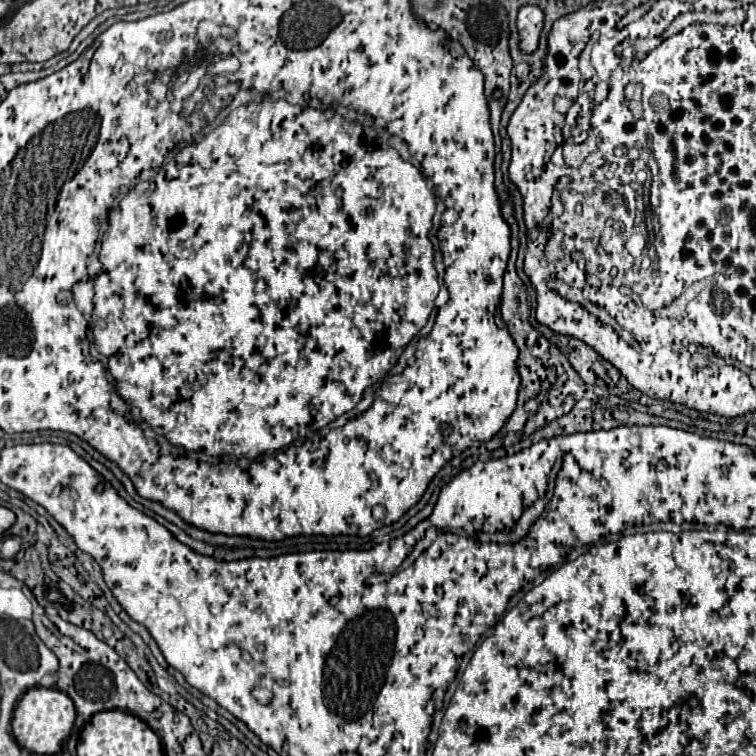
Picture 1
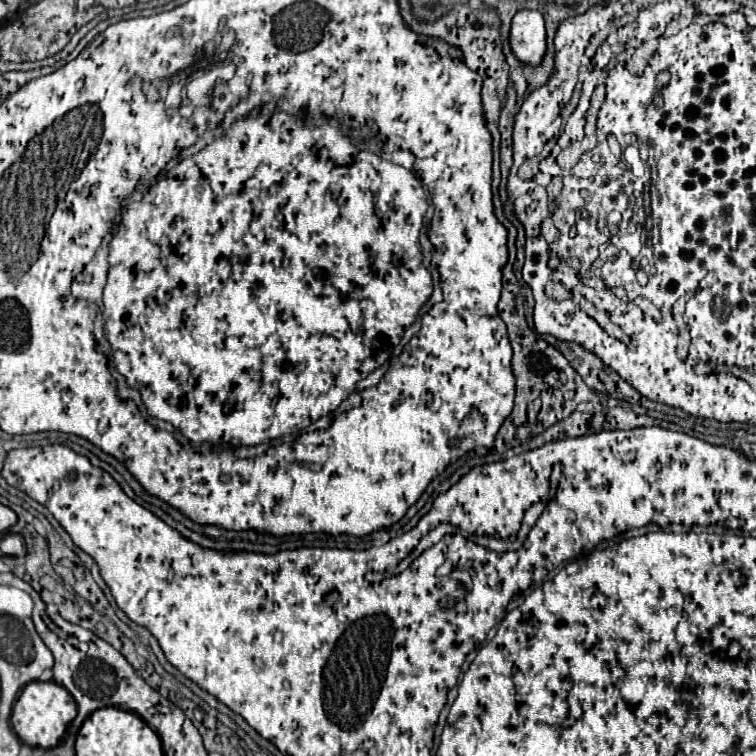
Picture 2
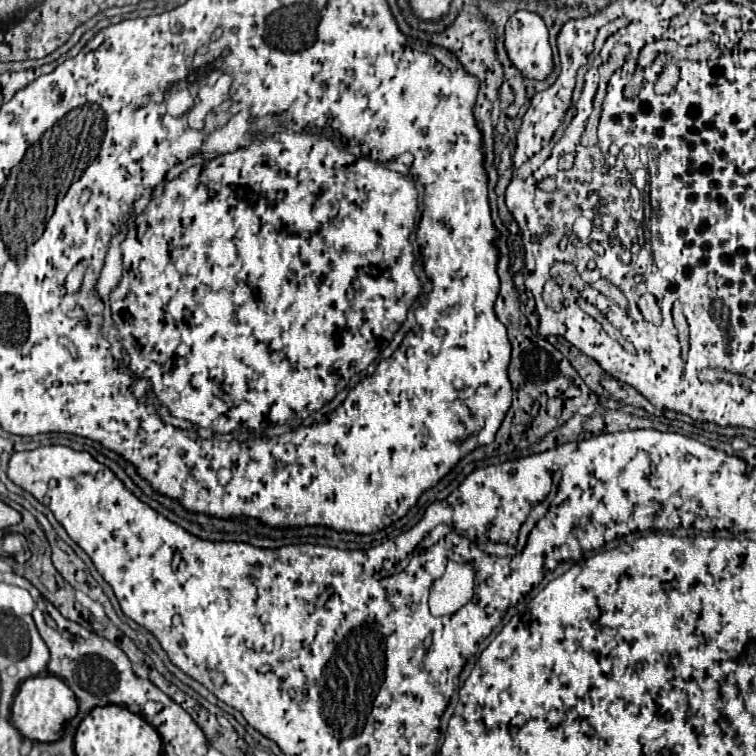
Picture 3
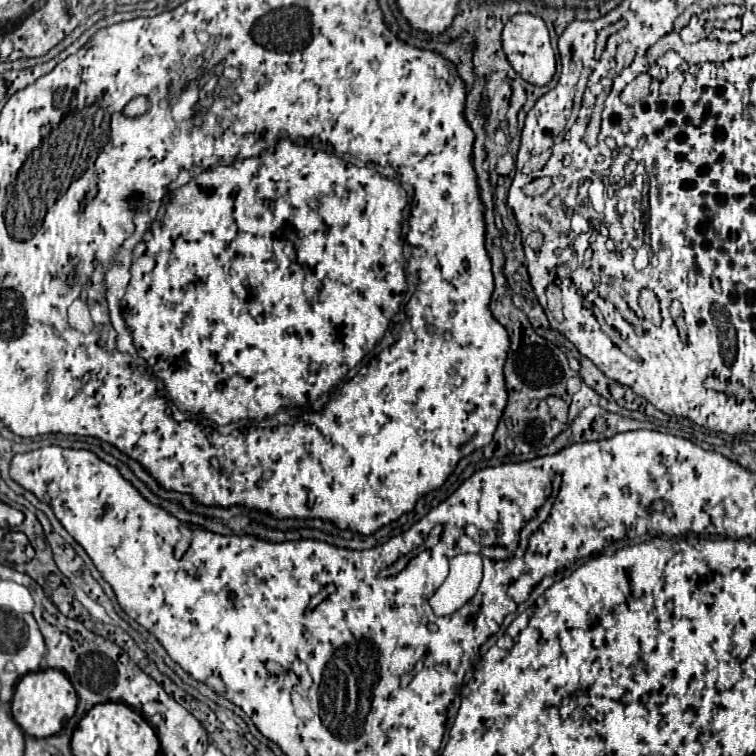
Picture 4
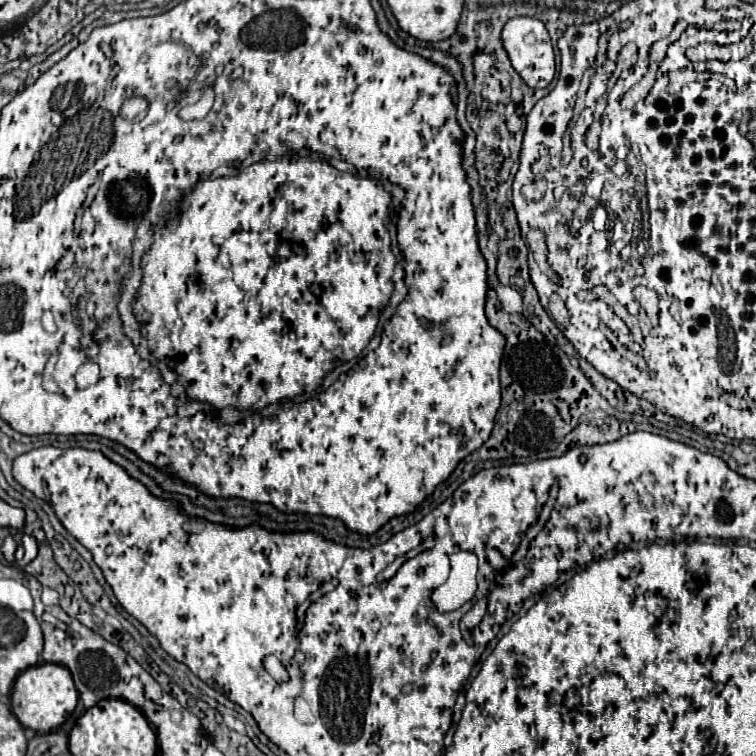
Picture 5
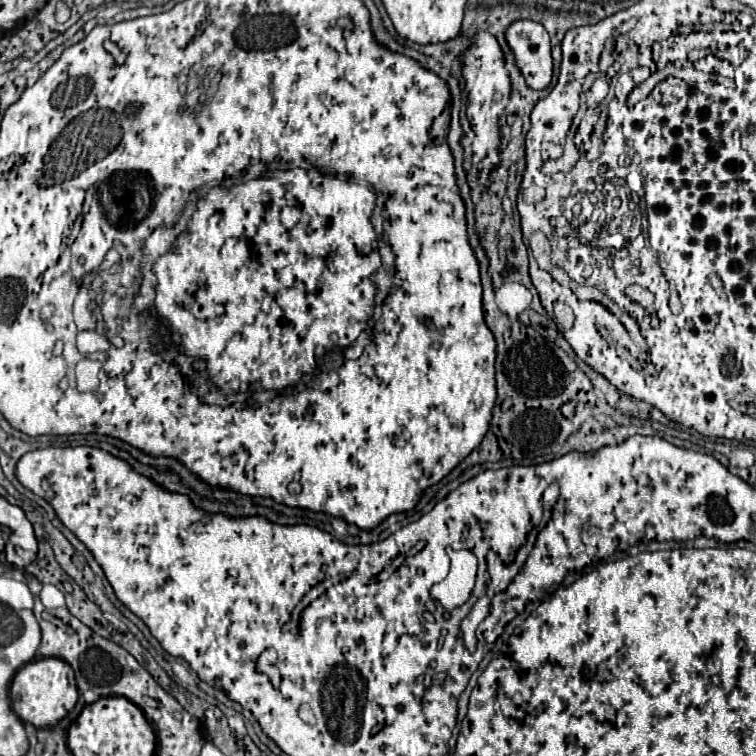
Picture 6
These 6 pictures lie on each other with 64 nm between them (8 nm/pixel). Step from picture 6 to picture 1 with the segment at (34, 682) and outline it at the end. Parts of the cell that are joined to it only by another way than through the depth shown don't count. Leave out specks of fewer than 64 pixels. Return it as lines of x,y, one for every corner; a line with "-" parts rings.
34,686
26,690
26,694
20,698
20,702
14,708
14,718
12,718
12,730
16,736
16,742
36,754
56,754
60,752
62,744
66,742
72,724
76,718
76,708
74,702
68,694
60,692
58,688
44,688
44,686

